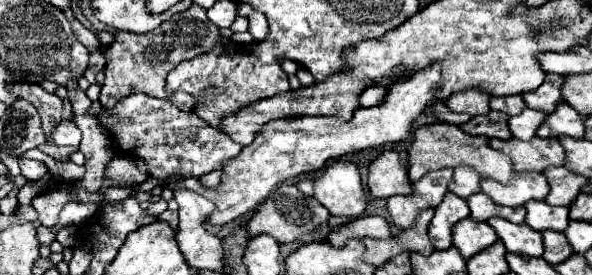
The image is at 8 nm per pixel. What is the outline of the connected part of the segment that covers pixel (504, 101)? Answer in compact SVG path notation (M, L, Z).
M509 95L509 97L491 97L489 107L495 111L503 111L507 115L519 115L525 103L521 95Z

